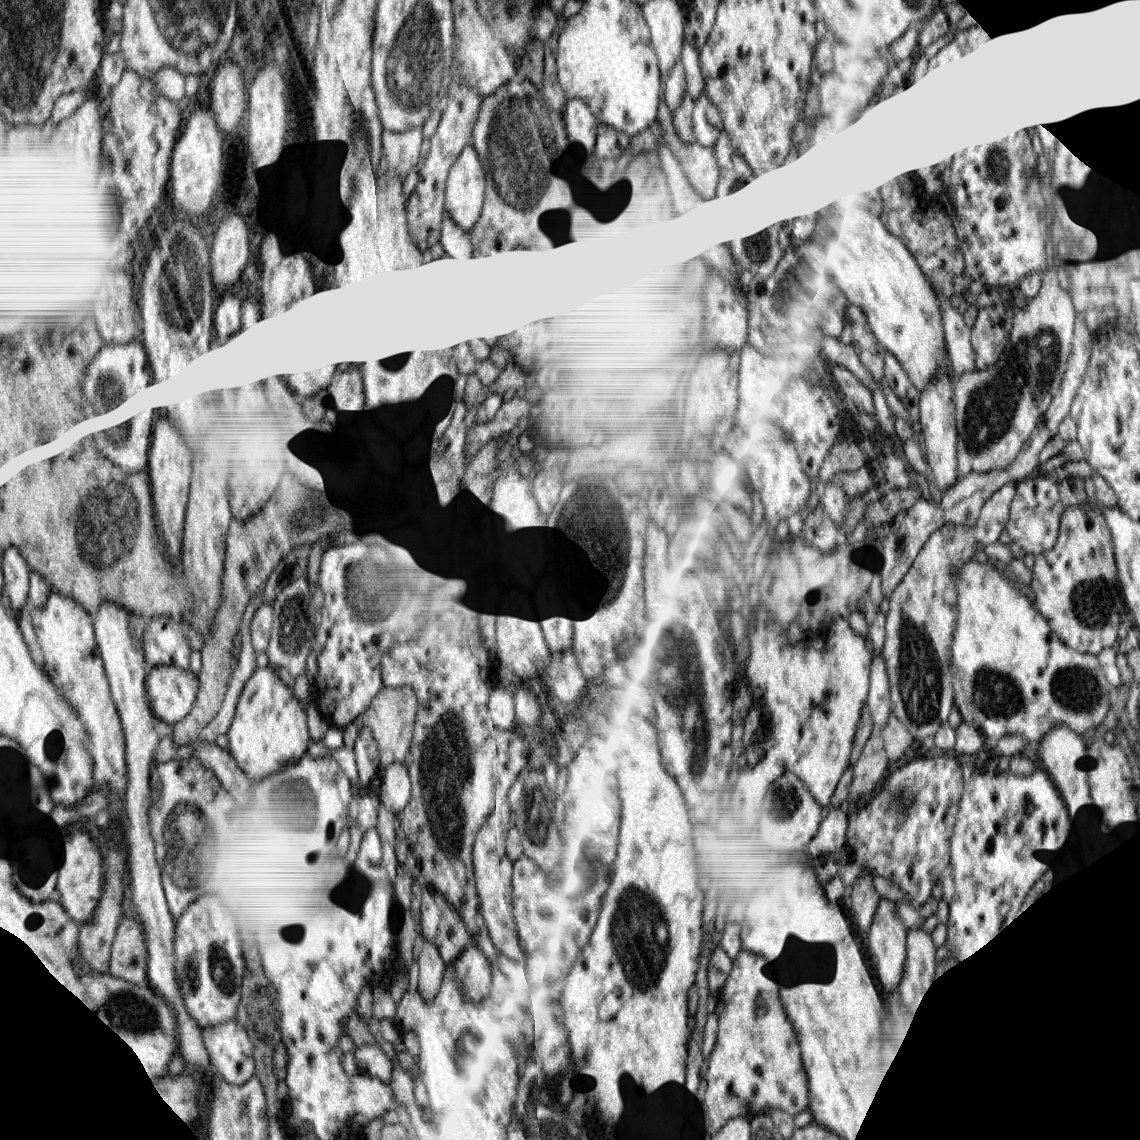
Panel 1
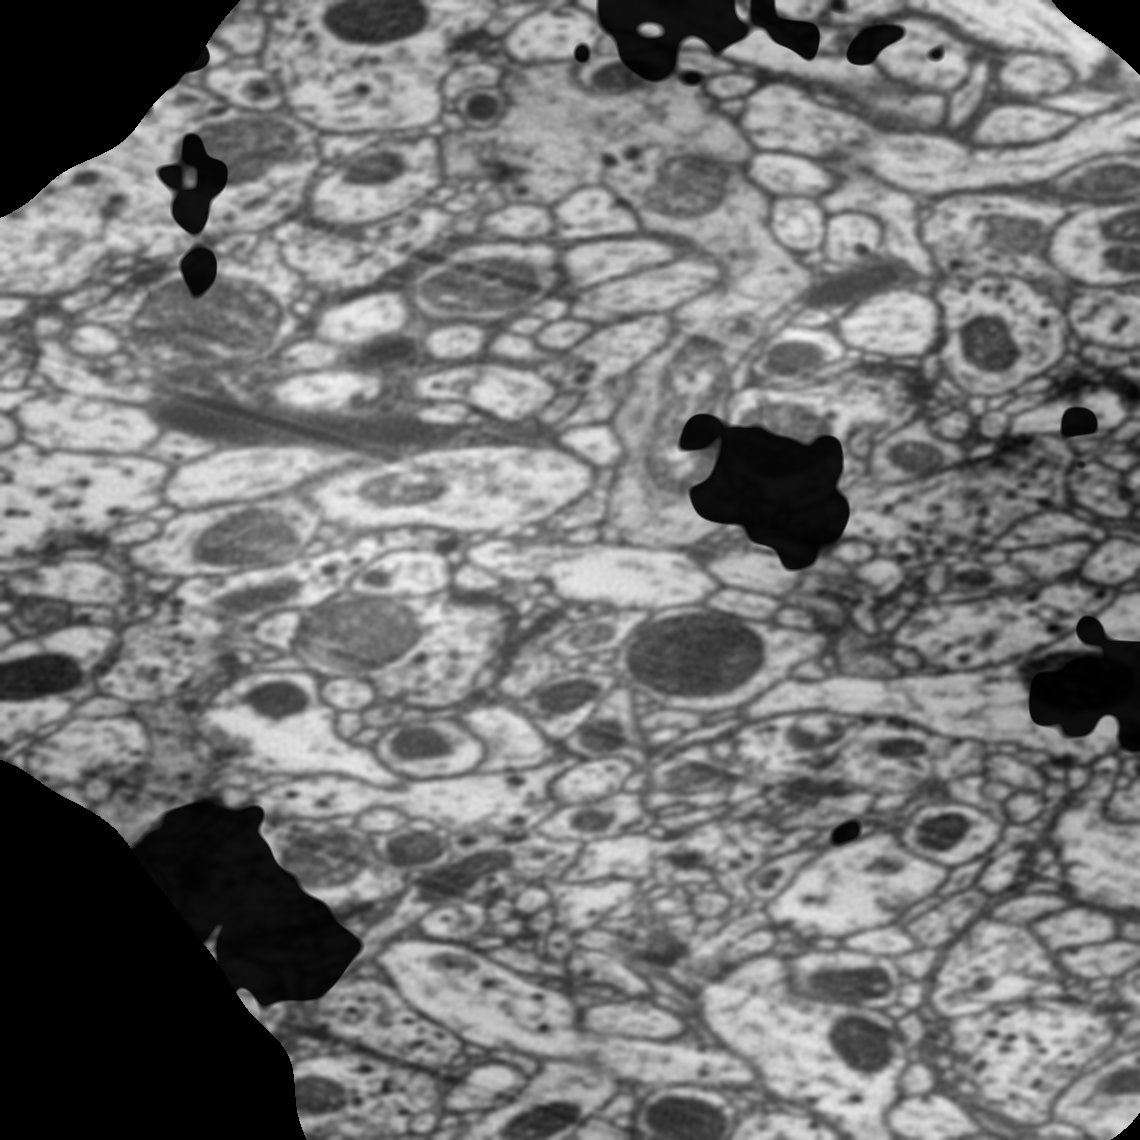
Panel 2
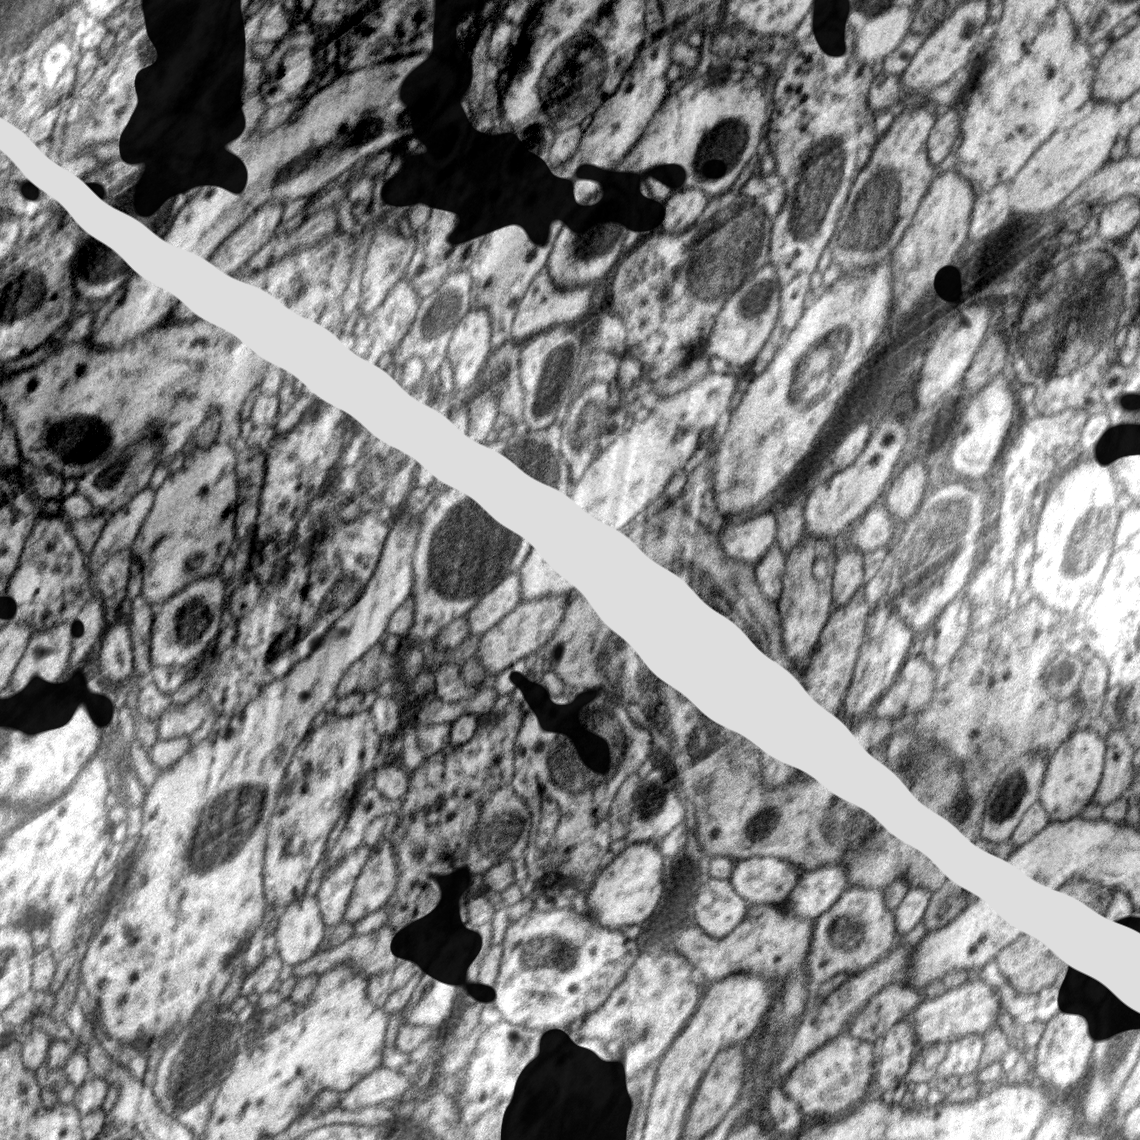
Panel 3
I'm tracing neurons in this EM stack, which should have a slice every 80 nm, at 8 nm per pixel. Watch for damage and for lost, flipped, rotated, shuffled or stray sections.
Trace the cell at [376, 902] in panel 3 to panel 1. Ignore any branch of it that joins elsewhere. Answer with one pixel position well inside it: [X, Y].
[495, 907]

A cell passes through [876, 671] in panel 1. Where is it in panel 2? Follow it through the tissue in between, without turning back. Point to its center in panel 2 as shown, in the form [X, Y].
[892, 939]

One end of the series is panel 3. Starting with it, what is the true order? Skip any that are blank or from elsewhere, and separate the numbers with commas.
3, 2, 1

